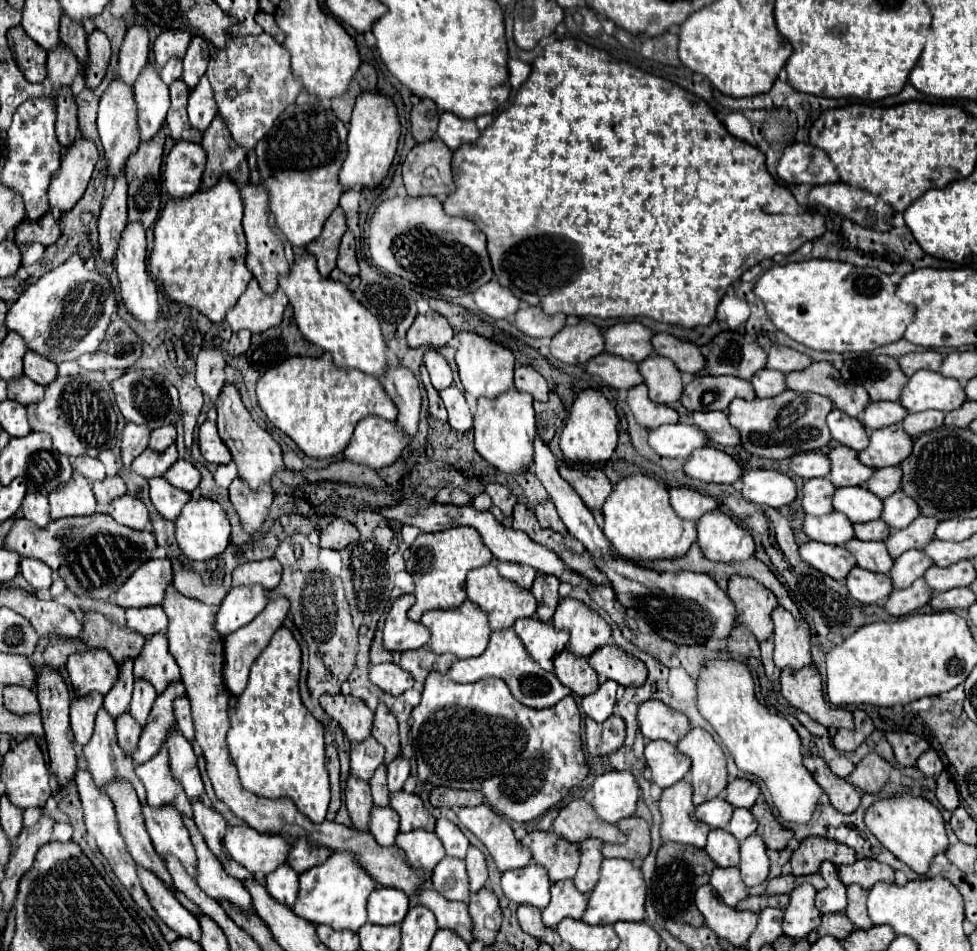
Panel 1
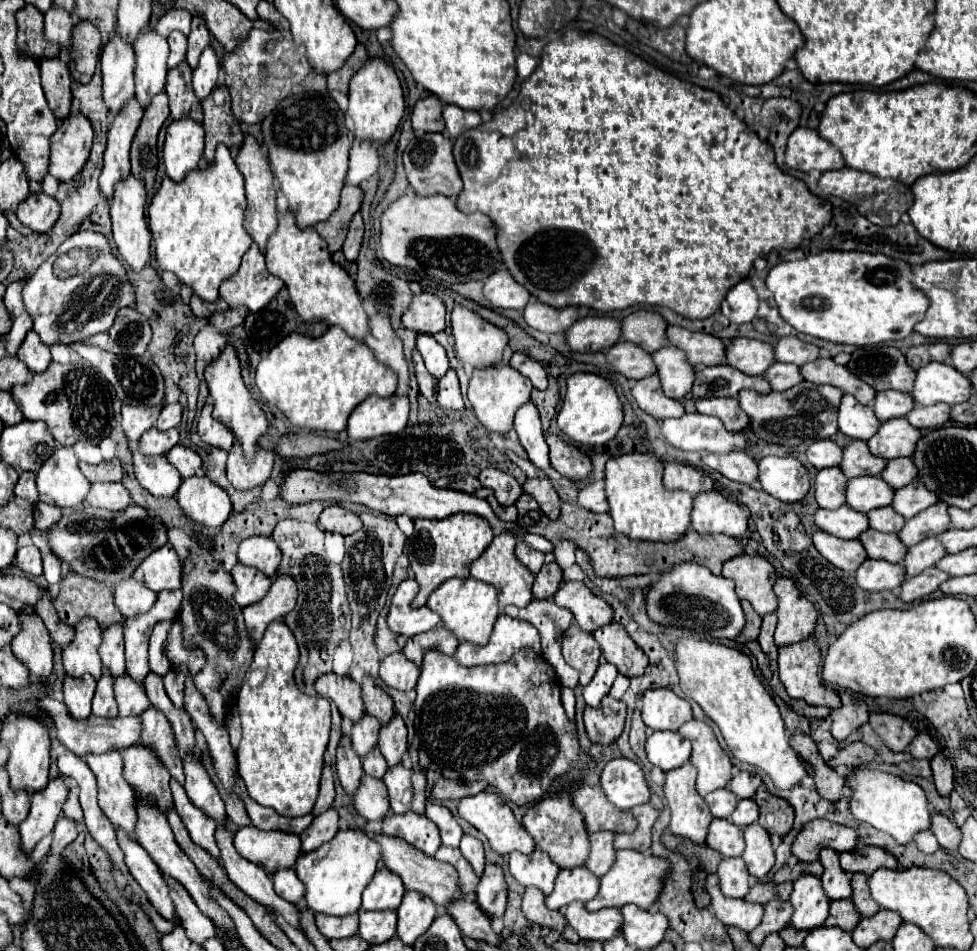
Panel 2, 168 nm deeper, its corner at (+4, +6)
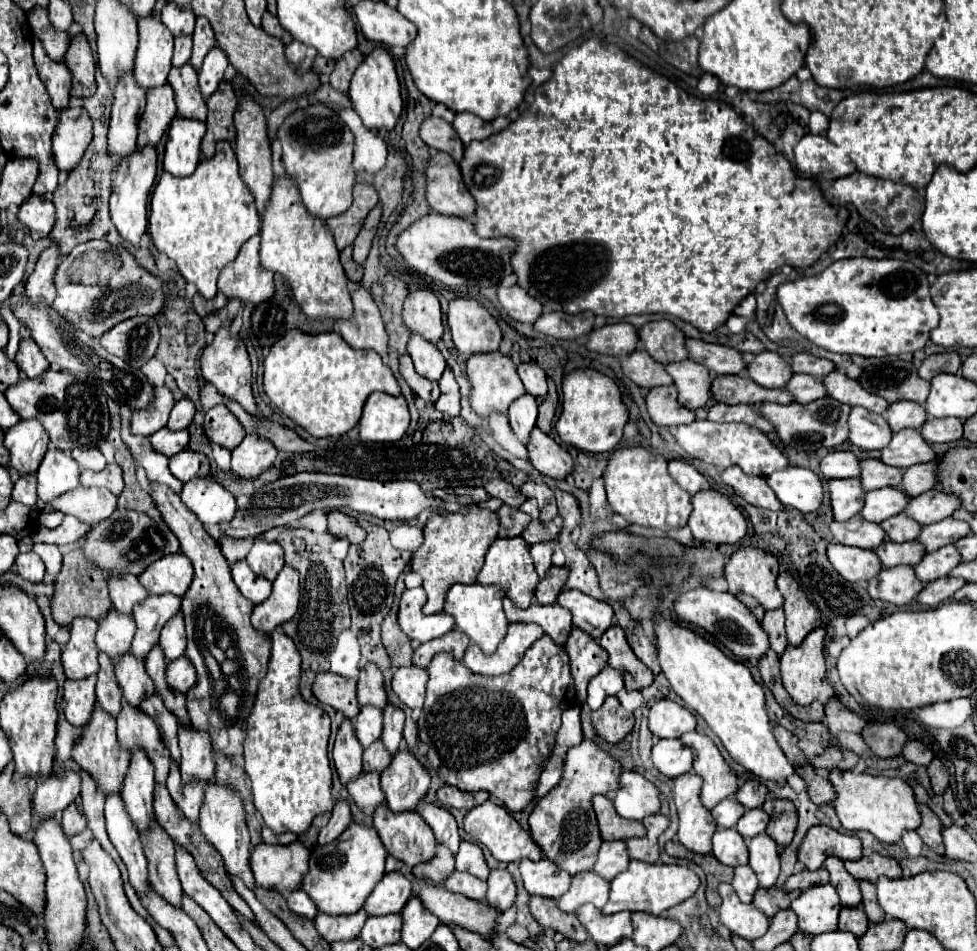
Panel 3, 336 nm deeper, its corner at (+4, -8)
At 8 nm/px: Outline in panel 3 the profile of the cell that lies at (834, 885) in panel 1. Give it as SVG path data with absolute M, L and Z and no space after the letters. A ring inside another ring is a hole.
M830 856L826 858L824 868L830 872L830 884L838 890L842 906L858 906L862 902L860 882L846 872L844 862L836 856Z

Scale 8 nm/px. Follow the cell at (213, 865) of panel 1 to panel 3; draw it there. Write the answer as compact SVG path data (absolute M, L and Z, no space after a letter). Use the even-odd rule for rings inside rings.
M170 762L170 774L166 780L166 788L170 796L174 798L176 806L186 814L186 818L190 818L192 822L198 822L202 800L204 800L204 788L200 786L200 782L190 782L188 786L184 786L180 778L180 768L176 766L176 762Z

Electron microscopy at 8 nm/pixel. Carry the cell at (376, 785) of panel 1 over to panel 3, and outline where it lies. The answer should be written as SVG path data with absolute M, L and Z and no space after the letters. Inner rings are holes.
M376 740L372 746L368 746L368 750L364 750L364 770L378 770L382 772L388 764L390 764L390 754L388 750L384 750L384 744L380 740Z

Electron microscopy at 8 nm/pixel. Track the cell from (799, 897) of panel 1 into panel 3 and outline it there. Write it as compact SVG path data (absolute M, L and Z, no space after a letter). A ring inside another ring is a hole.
M832 884L812 886L804 890L790 908L798 916L798 928L806 934L824 934L838 928L840 898Z

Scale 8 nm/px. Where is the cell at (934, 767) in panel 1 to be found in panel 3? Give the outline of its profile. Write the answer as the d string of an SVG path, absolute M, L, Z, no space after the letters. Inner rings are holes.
M908 740L908 742L904 744L902 756L904 756L908 762L916 764L916 766L928 766L928 764L932 762L932 758L934 758L934 754L930 752L930 748L928 748L926 744L922 744L920 740Z

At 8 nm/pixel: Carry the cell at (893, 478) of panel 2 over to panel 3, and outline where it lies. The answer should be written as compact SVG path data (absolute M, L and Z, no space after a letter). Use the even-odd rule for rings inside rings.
M936 460L926 464L916 464L904 470L902 488L908 496L920 496L936 486Z

